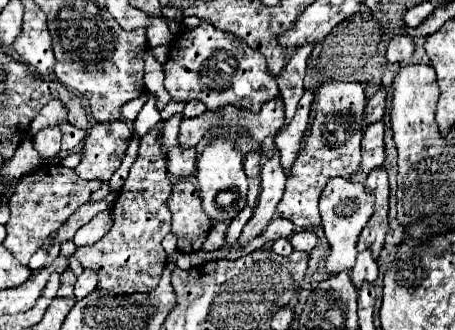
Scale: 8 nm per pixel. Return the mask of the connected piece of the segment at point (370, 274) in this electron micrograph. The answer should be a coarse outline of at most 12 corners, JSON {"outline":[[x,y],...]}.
{"outline":[[360,252],[352,268],[356,288],[374,284],[378,264],[370,252]]}

